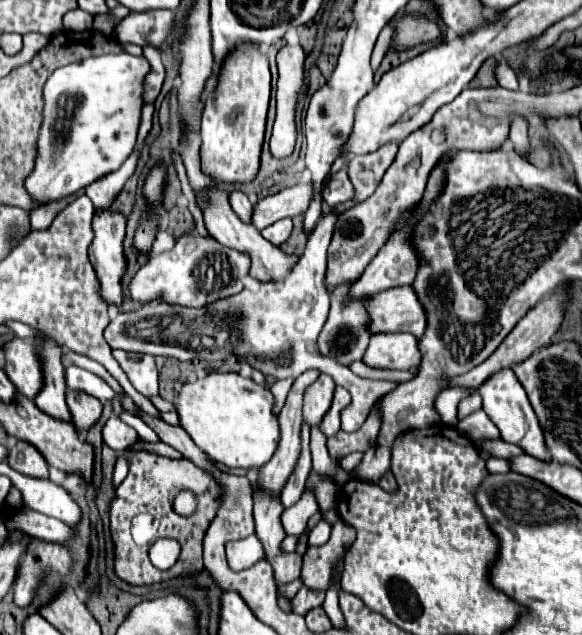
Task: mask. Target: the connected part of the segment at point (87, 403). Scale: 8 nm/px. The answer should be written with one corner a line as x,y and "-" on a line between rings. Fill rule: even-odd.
68,393
66,395
66,405
72,415
72,425
76,431
88,431
100,417
102,413
102,403
96,401
96,397
88,397
86,393

